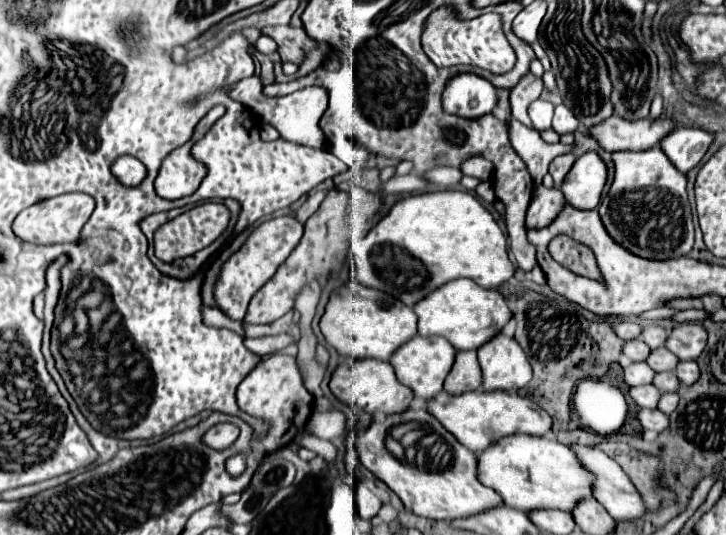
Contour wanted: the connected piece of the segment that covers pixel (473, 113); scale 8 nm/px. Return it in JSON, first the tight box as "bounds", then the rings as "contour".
{"bounds":[442,73,496,119],"contour":[[[460,73],[446,81],[442,91],[442,107],[446,113],[476,119],[496,107],[496,89],[474,73]]]}

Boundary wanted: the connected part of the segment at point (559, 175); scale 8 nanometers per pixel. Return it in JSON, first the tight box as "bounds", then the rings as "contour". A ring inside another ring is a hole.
{"bounds":[548,153,576,187],"contour":[[[564,153],[564,155],[558,155],[558,157],[550,163],[548,173],[552,175],[556,187],[562,185],[562,179],[566,177],[566,173],[570,171],[570,167],[572,167],[574,161],[576,161],[576,153]]]}

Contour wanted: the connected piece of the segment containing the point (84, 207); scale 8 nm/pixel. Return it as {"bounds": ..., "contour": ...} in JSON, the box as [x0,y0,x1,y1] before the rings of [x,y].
{"bounds":[14,193,94,245],"contour":[[[66,193],[66,195],[58,195],[46,201],[40,201],[28,209],[24,209],[16,219],[14,219],[14,233],[28,241],[28,243],[36,243],[36,245],[56,245],[56,243],[70,243],[76,241],[80,237],[80,229],[84,227],[84,223],[90,219],[92,211],[94,211],[94,199],[86,193]]]}

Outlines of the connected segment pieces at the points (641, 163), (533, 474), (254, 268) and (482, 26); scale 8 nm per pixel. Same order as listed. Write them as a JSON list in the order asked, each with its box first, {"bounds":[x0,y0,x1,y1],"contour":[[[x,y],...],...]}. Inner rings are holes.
[{"bounds":[600,145,694,259],"contour":[[[656,145],[644,151],[618,151],[612,153],[614,163],[614,181],[608,189],[608,195],[600,201],[600,219],[608,231],[608,235],[622,245],[632,255],[642,259],[676,259],[684,257],[694,247],[694,225],[690,215],[690,205],[686,197],[686,175],[680,173],[664,151]]]},{"bounds":[476,435,590,511],"contour":[[[510,435],[492,443],[488,449],[476,455],[478,481],[494,489],[504,505],[520,511],[536,509],[560,509],[570,511],[582,495],[590,495],[590,475],[582,473],[574,451],[568,445],[548,437],[534,435]]]},{"bounds":[214,215,304,321],"contour":[[[282,215],[282,217],[274,217],[268,219],[264,223],[260,223],[250,237],[246,239],[246,243],[222,265],[218,280],[214,288],[214,296],[220,311],[225,313],[232,320],[242,321],[246,315],[246,307],[252,299],[252,295],[265,285],[276,273],[276,269],[286,261],[286,257],[292,253],[292,249],[300,243],[302,239],[302,231],[304,225],[298,223],[294,217],[290,215]],[[247,282],[247,287],[241,287],[241,283]]]},{"bounds":[422,7,516,73],"contour":[[[442,7],[442,11],[430,15],[426,23],[426,29],[422,33],[422,49],[430,57],[430,61],[438,67],[476,65],[492,73],[506,73],[516,63],[514,49],[506,41],[502,33],[502,21],[496,13],[486,13],[472,21],[458,21],[454,17],[454,11]]]}]

